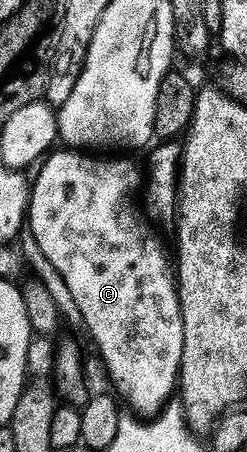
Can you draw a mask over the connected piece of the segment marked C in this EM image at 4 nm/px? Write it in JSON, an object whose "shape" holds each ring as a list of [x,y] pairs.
{"shape":[[[54,149],[41,160],[37,168],[38,176],[32,179],[30,188],[30,206],[28,208],[28,230],[32,237],[36,239],[36,244],[40,247],[40,252],[52,263],[56,272],[60,273],[68,290],[72,293],[72,298],[76,301],[76,306],[80,309],[83,317],[85,330],[94,338],[94,343],[98,346],[98,355],[102,358],[102,363],[106,366],[106,371],[110,374],[112,382],[118,386],[117,394],[121,402],[133,414],[139,417],[153,417],[171,402],[175,394],[178,381],[178,372],[182,369],[182,350],[184,349],[184,325],[182,324],[182,310],[178,300],[178,289],[176,286],[176,275],[172,270],[172,259],[166,256],[166,251],[162,248],[162,243],[153,235],[151,224],[138,220],[138,215],[134,212],[134,207],[130,202],[134,199],[134,190],[139,190],[144,179],[144,171],[130,159],[97,159],[97,154],[87,153],[82,149]]]}

